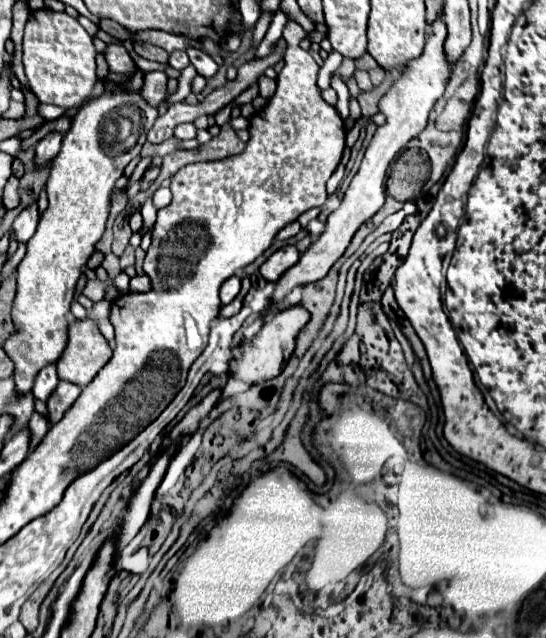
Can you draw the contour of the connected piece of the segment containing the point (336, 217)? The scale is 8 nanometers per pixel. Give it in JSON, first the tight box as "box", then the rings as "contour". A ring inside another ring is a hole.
{"box":[269,16,453,304],"contour":[[[439,16],[435,20],[429,36],[427,36],[427,44],[425,44],[423,54],[419,58],[411,60],[409,66],[401,70],[401,78],[397,78],[395,84],[391,86],[391,90],[381,98],[381,104],[379,106],[381,106],[381,112],[387,116],[387,122],[377,128],[373,140],[369,142],[369,148],[365,152],[365,158],[361,162],[361,168],[355,174],[355,178],[351,180],[349,190],[345,192],[345,198],[341,200],[341,206],[329,216],[329,220],[325,224],[325,232],[319,236],[319,240],[315,244],[311,244],[307,248],[307,252],[301,254],[299,262],[293,268],[289,268],[285,272],[285,276],[281,276],[281,280],[277,280],[275,292],[269,298],[271,304],[277,304],[295,286],[317,282],[323,276],[327,276],[329,268],[347,250],[347,246],[349,246],[351,238],[355,236],[355,232],[359,230],[359,226],[363,222],[367,222],[383,206],[383,202],[385,202],[385,178],[387,178],[389,164],[401,154],[401,150],[415,136],[419,136],[425,130],[427,116],[429,116],[433,104],[445,92],[445,82],[447,82],[447,78],[449,78],[451,70],[453,70],[453,66],[445,60],[445,50],[443,50],[445,38],[447,38],[447,28],[445,28],[445,22]]]}

